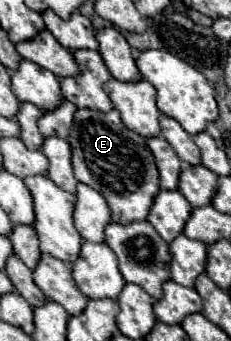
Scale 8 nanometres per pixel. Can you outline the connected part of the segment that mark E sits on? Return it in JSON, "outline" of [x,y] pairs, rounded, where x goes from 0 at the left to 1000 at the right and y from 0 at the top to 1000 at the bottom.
{"outline":[[[329,323],[294,422],[312,434],[312,487],[329,528],[381,540],[459,581],[494,651],[563,657],[580,645],[632,645],[658,587],[693,557],[684,499],[667,457],[632,428],[632,411],[528,364],[511,323]]]}

